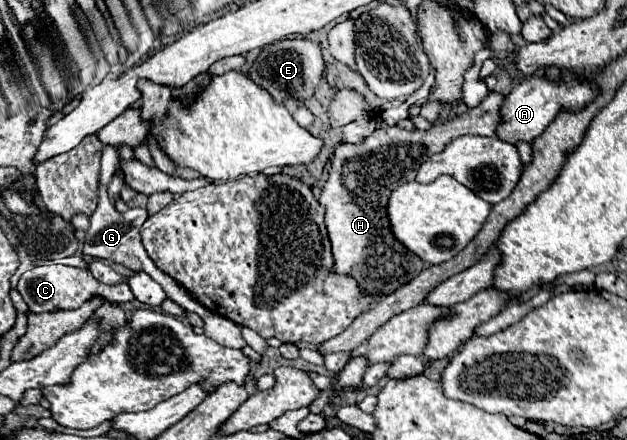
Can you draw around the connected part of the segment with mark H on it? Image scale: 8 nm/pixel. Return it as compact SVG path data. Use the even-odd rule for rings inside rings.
M490 92L480 106L470 108L444 124L434 124L430 130L408 132L398 126L378 128L360 144L336 146L328 180L320 194L320 204L326 208L326 228L332 242L334 270L338 270L338 274L352 274L368 294L390 294L398 286L410 282L424 268L424 262L410 254L390 234L386 218L390 192L396 186L414 180L422 162L432 154L442 152L454 138L466 134L494 136L502 102L502 94Z

